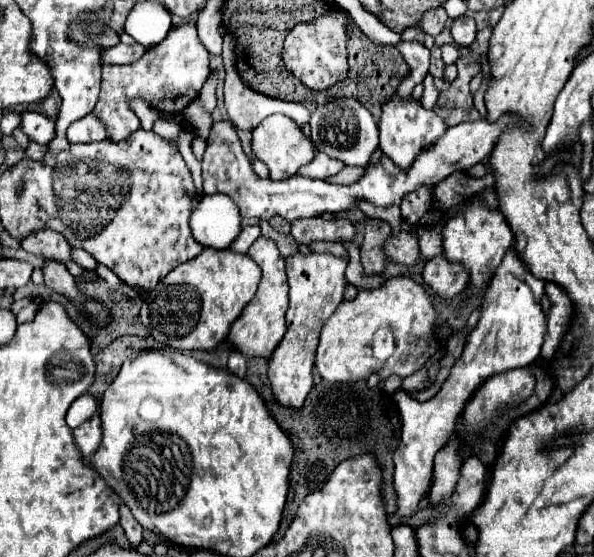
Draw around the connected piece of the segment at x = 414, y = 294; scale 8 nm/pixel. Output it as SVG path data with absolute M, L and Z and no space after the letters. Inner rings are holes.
M396 276L382 282L376 290L360 290L352 302L342 302L334 316L324 324L316 352L316 366L328 382L354 382L372 372L386 380L390 374L406 378L438 350L432 332L436 312L426 290L410 278Z

